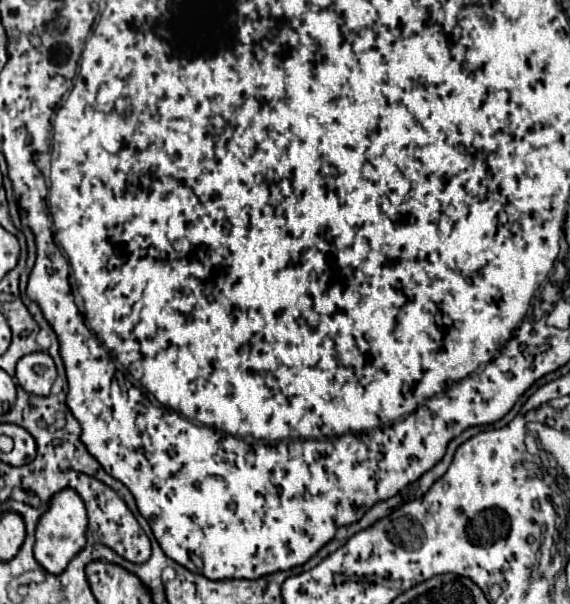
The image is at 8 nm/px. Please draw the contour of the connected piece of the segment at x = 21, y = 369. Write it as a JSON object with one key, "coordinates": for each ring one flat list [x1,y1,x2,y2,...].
{"coordinates":[[32,352,22,356,16,364,16,380,26,392,48,396,56,380,54,360,46,352]]}

